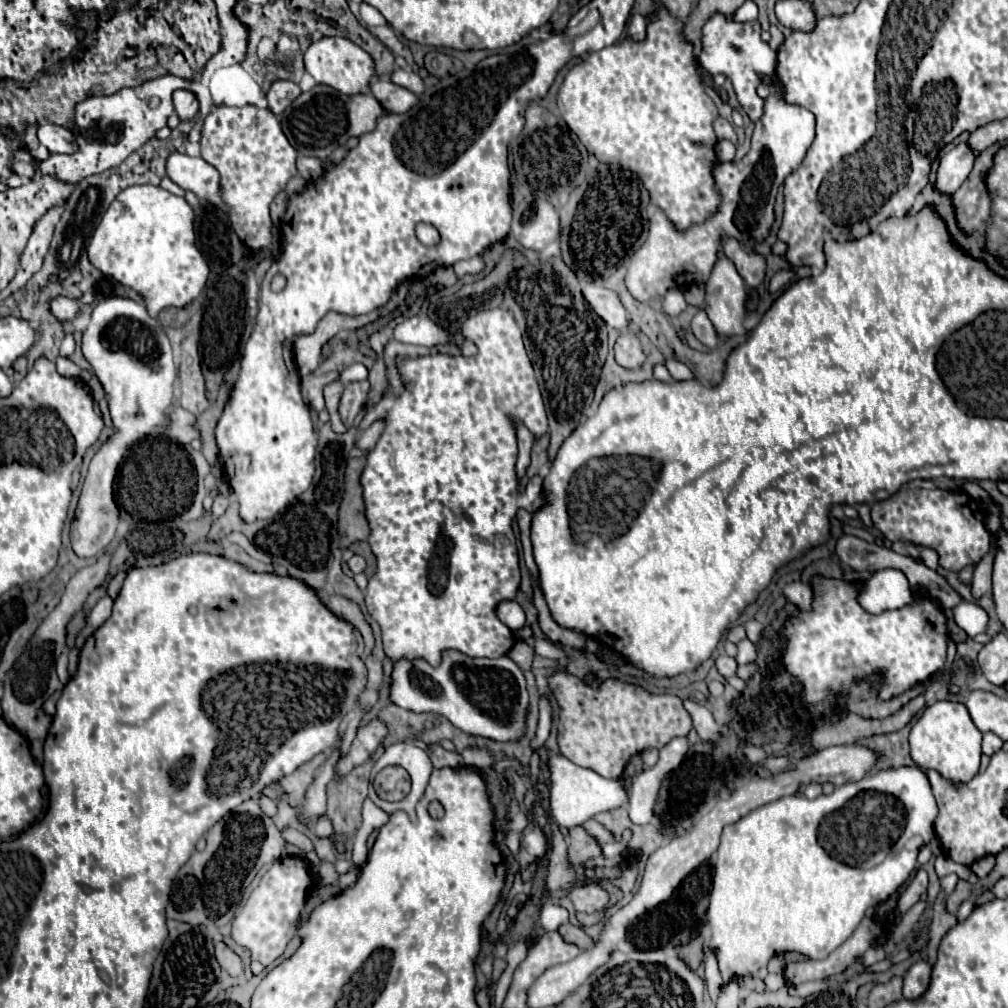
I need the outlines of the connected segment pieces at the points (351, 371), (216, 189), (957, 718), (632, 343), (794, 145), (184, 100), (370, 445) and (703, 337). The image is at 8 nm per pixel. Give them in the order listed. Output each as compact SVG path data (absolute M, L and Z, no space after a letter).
M352 363L348 365L344 371L340 371L340 381L342 383L350 383L350 381L362 381L368 377L368 369L362 363Z
M174 151L166 159L166 173L182 189L190 189L198 199L222 207L220 175L202 157L190 157Z
M936 701L934 705L926 707L922 715L916 719L910 731L910 755L914 763L922 769L936 769L938 773L946 775L950 781L970 781L980 767L980 743L982 733L970 719L970 713L964 703L958 701Z
M624 331L616 345L614 345L614 355L616 355L616 361L622 365L622 367L628 367L628 369L636 369L644 363L644 353L640 349L640 341L638 337L632 333L632 331Z
M772 77L770 81L770 95L766 97L764 103L764 115L760 121L756 121L754 133L752 133L752 145L750 151L736 163L724 163L718 161L712 169L712 177L714 177L714 187L720 193L720 207L704 221L698 225L692 225L684 231L680 231L660 207L652 209L652 217L650 217L650 233L648 239L644 241L644 245L632 255L632 261L628 265L628 273L626 273L626 287L632 293L634 299L648 303L650 299L662 299L662 295L668 289L686 289L692 283L706 283L706 279L710 277L710 271L716 263L716 253L720 251L720 237L722 235L730 235L740 239L742 243L748 243L750 237L754 239L764 239L774 223L774 199L778 193L778 187L784 183L786 175L790 171L794 171L794 167L798 167L798 163L802 163L802 159L806 157L806 151L810 147L810 143L814 141L814 127L816 127L816 119L814 113L800 107L800 105L792 105L784 101L784 89L778 83L776 77Z
M174 91L174 107L180 119L192 119L198 113L198 97L192 91Z
M376 421L370 429L366 429L362 435L356 437L356 447L362 451L372 451L376 445L376 439L382 435L382 427L384 427L384 423Z
M700 309L696 315L694 315L694 319L692 319L692 333L706 345L706 347L716 347L718 343L720 343L720 335L718 335L718 331L714 329L714 325L712 325L712 321L708 319L708 315L706 315L706 311L704 309Z

